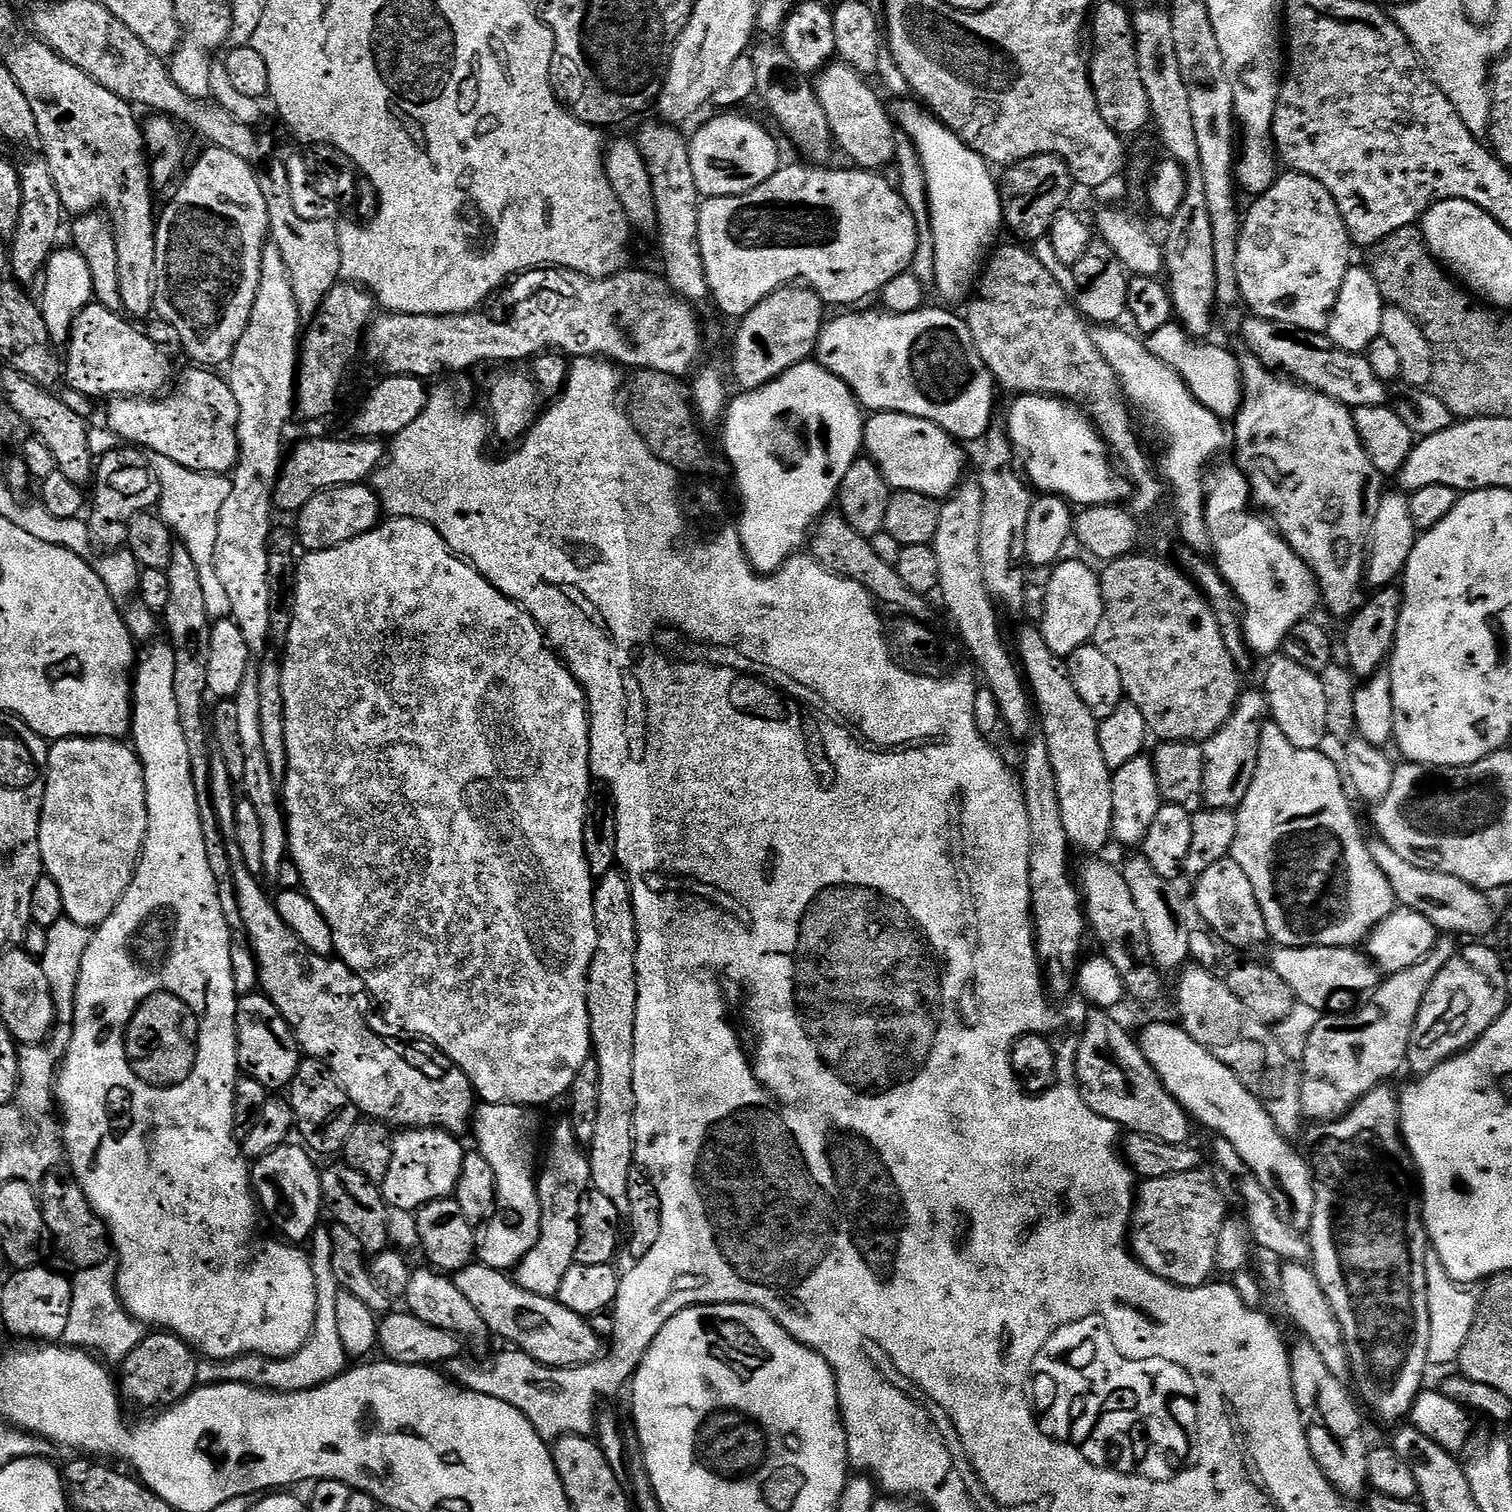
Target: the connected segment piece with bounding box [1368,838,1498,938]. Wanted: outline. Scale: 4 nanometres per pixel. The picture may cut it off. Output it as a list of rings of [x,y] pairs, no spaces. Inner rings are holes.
[[[1379,838],[1369,839],[1368,849],[1370,850],[1370,858],[1374,858],[1374,862],[1378,862],[1378,868],[1382,870],[1382,874],[1386,874],[1386,882],[1390,882],[1390,886],[1394,890],[1397,905],[1422,914],[1422,918],[1430,918],[1430,922],[1436,927],[1437,933],[1455,934],[1457,937],[1468,936],[1464,938],[1484,938],[1487,932],[1492,934],[1497,931],[1498,912],[1492,909],[1492,904],[1488,901],[1491,899],[1480,889],[1470,886],[1470,882],[1462,882],[1462,878],[1454,878],[1450,874],[1438,874],[1430,870],[1422,870],[1411,862],[1406,862],[1406,858],[1402,858],[1398,854],[1398,850],[1386,846],[1386,842]]]

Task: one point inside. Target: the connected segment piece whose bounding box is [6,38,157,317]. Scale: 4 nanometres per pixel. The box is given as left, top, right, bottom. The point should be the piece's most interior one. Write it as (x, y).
(94, 145)

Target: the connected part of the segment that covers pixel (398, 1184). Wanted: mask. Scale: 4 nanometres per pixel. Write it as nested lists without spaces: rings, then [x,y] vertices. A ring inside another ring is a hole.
[[[404,1128],[393,1135],[390,1170],[386,1170],[382,1181],[384,1203],[389,1209],[396,1211],[397,1208],[400,1212],[412,1214],[430,1202],[447,1200],[455,1193],[466,1155],[466,1148],[456,1140],[459,1139],[453,1133],[444,1131],[443,1128]]]

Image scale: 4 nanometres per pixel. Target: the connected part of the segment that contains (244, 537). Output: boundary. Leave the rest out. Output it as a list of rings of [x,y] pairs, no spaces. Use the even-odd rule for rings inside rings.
[[[265,243],[260,267],[258,294],[254,298],[254,310],[250,314],[250,322],[246,326],[246,334],[238,342],[234,350],[226,379],[230,390],[234,390],[234,398],[238,398],[238,442],[240,443],[240,459],[231,473],[232,489],[221,499],[216,517],[216,569],[222,587],[230,597],[232,607],[231,619],[236,622],[246,640],[246,646],[252,654],[264,652],[270,645],[270,610],[274,607],[274,597],[270,594],[268,581],[268,535],[272,532],[274,521],[274,493],[276,482],[280,479],[282,461],[286,456],[284,431],[288,428],[288,419],[294,416],[296,399],[296,374],[298,371],[298,345],[301,341],[302,321],[300,311],[294,302],[294,286],[290,282],[290,274],[286,270],[286,262],[282,262],[282,254],[276,243]]]

